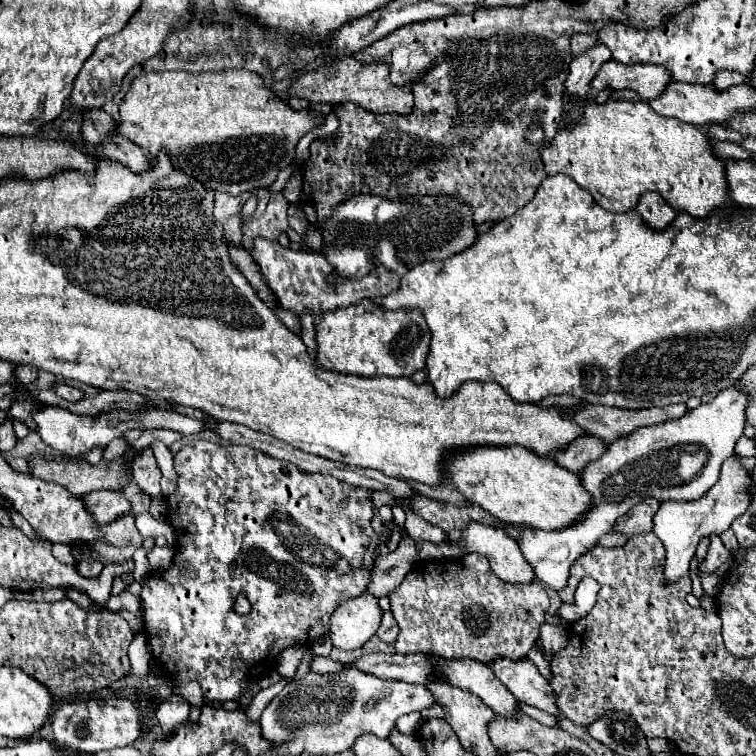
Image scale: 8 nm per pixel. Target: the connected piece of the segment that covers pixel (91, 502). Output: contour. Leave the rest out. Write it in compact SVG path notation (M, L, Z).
M92 491L82 497L86 503L86 511L94 515L94 521L100 525L106 525L114 521L118 515L124 515L130 511L130 503L126 501L122 491Z

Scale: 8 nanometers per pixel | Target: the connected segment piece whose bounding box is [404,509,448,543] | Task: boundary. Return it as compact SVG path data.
M408 509L406 511L406 523L404 523L408 535L414 539L414 541L446 541L446 533L440 529L440 527L434 527L430 525L428 521L424 521L416 511Z

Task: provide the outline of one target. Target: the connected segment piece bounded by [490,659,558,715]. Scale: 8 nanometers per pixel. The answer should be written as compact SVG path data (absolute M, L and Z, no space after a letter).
M494 659L490 669L508 687L508 691L512 695L516 695L518 701L538 707L550 715L558 715L558 709L554 705L552 687L540 675L538 667L532 661L528 661L528 659L520 659L520 661Z

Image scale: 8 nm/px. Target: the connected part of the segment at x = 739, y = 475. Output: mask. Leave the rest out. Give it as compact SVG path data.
M730 457L720 471L718 483L698 501L664 501L660 509L654 515L654 533L660 537L660 541L666 547L666 567L664 575L668 581L676 581L690 573L690 561L696 553L696 545L702 537L708 537L712 533L726 531L732 521L746 511L750 505L750 495L746 495L746 489L750 485L750 475L744 471L744 467Z

